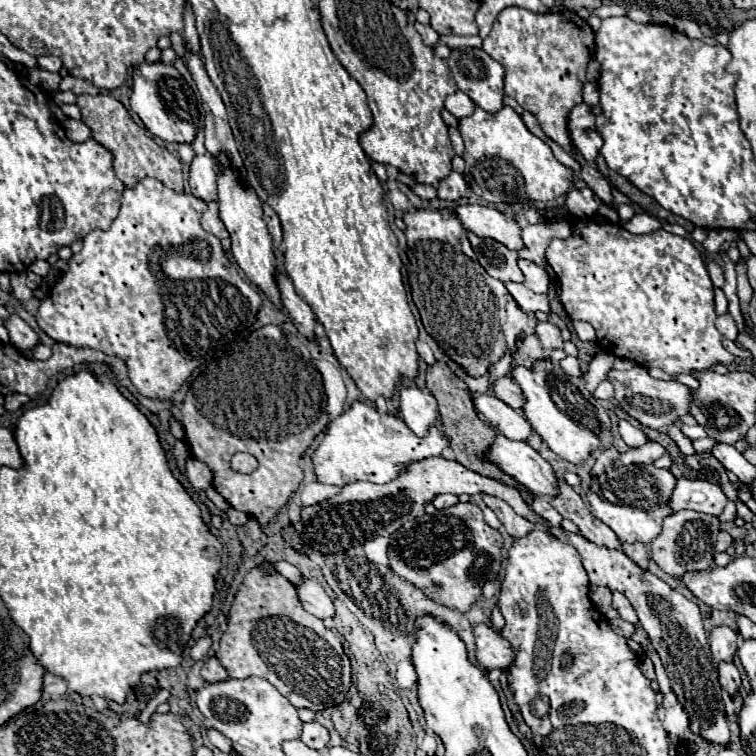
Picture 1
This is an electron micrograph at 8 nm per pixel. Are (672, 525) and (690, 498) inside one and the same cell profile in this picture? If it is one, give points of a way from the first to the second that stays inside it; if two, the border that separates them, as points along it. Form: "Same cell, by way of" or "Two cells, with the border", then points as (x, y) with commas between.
Two cells, with the border (672, 513), (682, 512), (683, 510), (692, 510), (703, 514), (719, 516)

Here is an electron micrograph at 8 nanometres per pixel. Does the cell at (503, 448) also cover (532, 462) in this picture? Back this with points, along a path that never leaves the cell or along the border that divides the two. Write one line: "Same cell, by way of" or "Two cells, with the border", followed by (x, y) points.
Same cell, by way of (516, 461)

